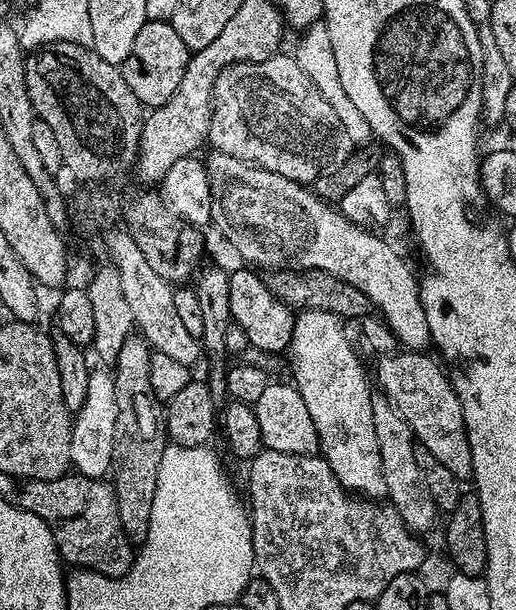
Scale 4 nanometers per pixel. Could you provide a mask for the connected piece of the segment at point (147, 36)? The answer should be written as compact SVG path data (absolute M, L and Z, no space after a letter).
M147 21L141 31L137 31L133 51L122 63L123 78L125 83L129 83L129 91L133 91L140 106L152 111L166 103L181 86L191 56L185 43L181 43L181 35L173 31L170 21Z

